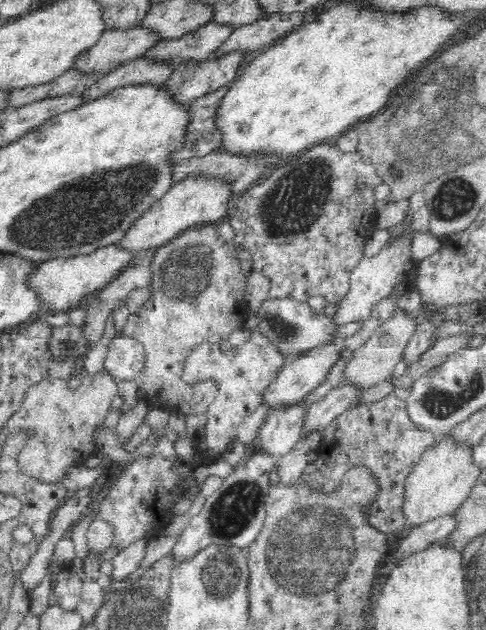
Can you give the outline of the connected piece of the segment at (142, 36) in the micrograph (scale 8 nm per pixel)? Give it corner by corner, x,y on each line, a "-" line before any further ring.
140,23
131,28
111,28
103,31
97,44
84,52
74,66
101,75
113,70
119,62
147,55
162,39
161,33

